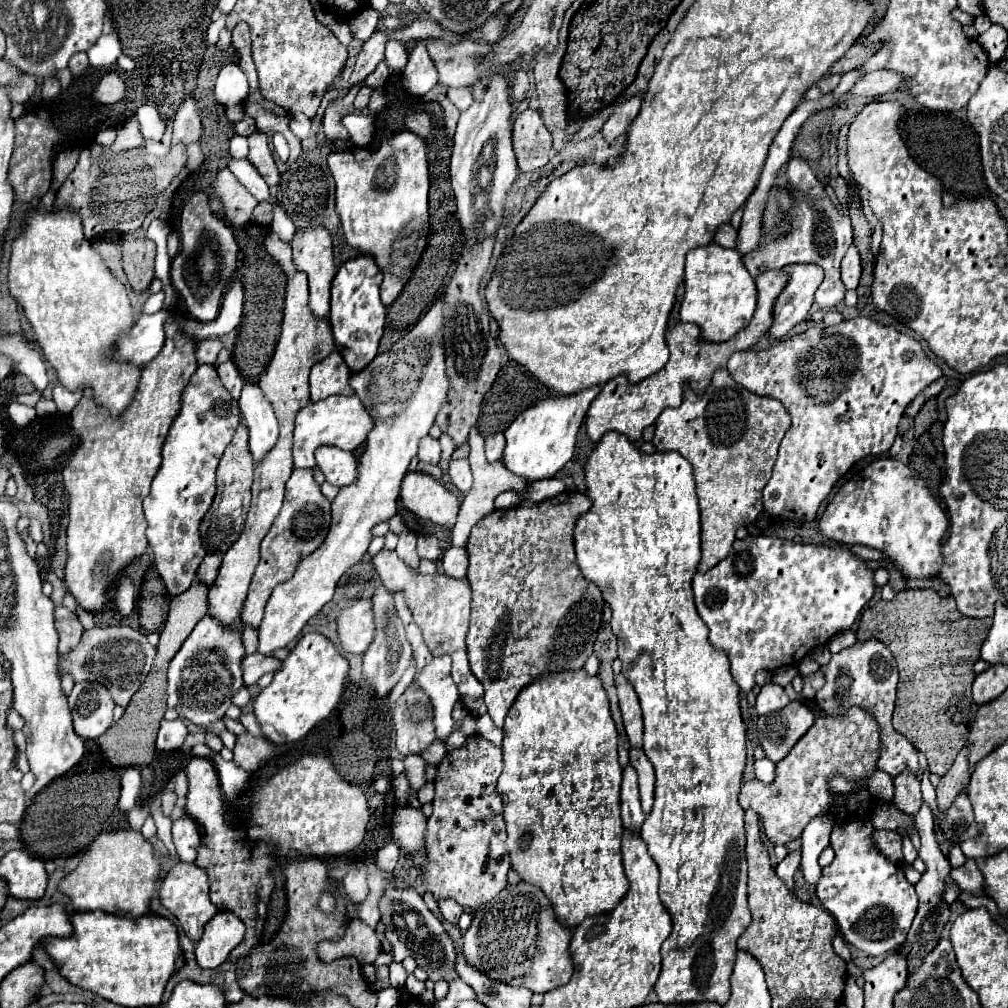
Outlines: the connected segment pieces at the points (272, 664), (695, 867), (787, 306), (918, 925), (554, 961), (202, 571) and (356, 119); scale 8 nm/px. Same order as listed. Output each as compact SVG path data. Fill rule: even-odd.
M248 654L242 658L242 670L244 670L244 684L252 686L258 682L260 676L266 672L276 672L280 668L280 660L272 656L262 656L262 654Z
M606 432L604 436L602 436L602 440L598 442L598 446L594 448L594 452L590 454L590 458L588 458L588 464L586 464L586 486L588 486L588 496L592 498L592 508L590 508L590 512L586 512L586 514L582 514L580 518L578 518L578 522L576 522L576 530L574 530L574 544L576 544L576 560L578 560L578 566L580 566L580 570L582 570L582 574L584 574L584 578L586 580L590 580L590 582L594 582L600 590L602 590L602 596L604 596L604 600L610 604L610 608L612 608L612 632L616 634L616 638L618 638L618 658L622 660L622 674L632 682L632 686L634 686L634 690L636 690L636 694L638 694L638 698L640 698L640 706L642 706L642 714L644 714L644 752L646 752L646 756L648 756L648 760L652 762L652 766L654 766L654 770L656 770L656 794L654 794L654 806L652 806L652 812L646 816L646 820L644 820L644 824L642 824L642 832L640 832L640 836L642 836L642 840L646 842L646 846L648 846L648 854L652 856L652 860L658 864L658 868L660 868L660 900L662 900L662 904L666 906L666 910L670 912L670 916L672 916L672 934L668 936L668 940L662 944L662 974L660 974L660 978L658 978L658 982L656 982L656 986L654 986L654 990L656 990L656 996L658 996L658 1000L662 1002L662 1004L698 1004L698 1002L718 1002L718 1004L726 1004L728 1002L728 998L730 998L730 974L732 974L732 968L734 968L734 962L736 962L736 952L738 952L738 948L736 948L736 940L740 938L740 934L752 924L752 912L750 912L750 908L748 908L748 892L746 892L746 852L744 852L744 848L746 848L746 830L744 830L744 810L738 806L738 794L740 794L740 786L742 786L742 776L744 776L744 768L746 768L746 726L744 726L744 722L742 722L742 714L740 714L740 706L738 706L738 692L740 692L740 688L736 686L736 682L734 682L734 678L732 678L732 674L730 674L730 670L728 670L728 656L722 652L722 650L716 650L710 642L708 642L708 626L704 624L704 620L698 616L698 612L696 612L696 606L694 606L694 596L692 596L692 576L696 574L696 566L698 566L698 562L700 562L700 510L698 510L698 496L696 496L696 484L694 484L694 476L692 476L692 464L682 456L682 454L678 454L678 452L654 452L654 454L644 454L644 452L640 452L624 434L620 434L620 432Z
M792 264L784 266L784 270L788 270L788 286L784 286L772 306L774 322L768 330L770 340L784 338L796 324L810 318L814 292L824 278L824 270L816 264Z
M922 800L922 806L920 810L914 814L914 822L916 822L916 828L920 832L920 840L922 840L922 846L920 846L920 858L928 864L928 870L922 874L922 880L916 884L916 894L918 894L918 912L916 912L916 918L912 922L912 928L908 932L908 942L912 942L912 950L908 954L908 970L912 972L916 968L916 964L920 962L922 956L926 956L930 950L934 950L934 946L938 944L940 940L940 932L944 928L944 924L948 922L950 918L950 908L942 902L940 898L940 892L946 888L944 880L946 876L950 874L950 862L948 858L942 854L938 842L936 842L936 836L934 836L934 814L930 810L930 806Z
M520 882L516 886L504 888L496 898L492 898L492 902L488 902L488 906L476 910L470 928L462 936L462 950L466 962L478 968L480 972L484 972L488 978L496 982L506 982L510 986L524 986L532 992L544 994L552 988L564 986L572 976L574 966L568 952L570 938L572 932L564 924L556 922L550 900L536 886Z
M206 554L206 558L202 560L202 564L200 564L200 568L198 568L196 578L202 580L204 584L212 586L212 582L216 580L216 574L218 574L220 562L222 562L222 554Z
M348 114L342 124L350 130L350 140L356 146L368 146L374 134L374 118L370 114Z

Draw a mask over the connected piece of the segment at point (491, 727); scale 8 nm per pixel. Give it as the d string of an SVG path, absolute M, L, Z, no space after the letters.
M484 714L484 716L480 716L480 718L476 720L476 732L478 732L480 736L490 738L492 744L498 744L498 746L502 744L502 736L504 736L504 734L502 734L502 728L498 728L488 714Z

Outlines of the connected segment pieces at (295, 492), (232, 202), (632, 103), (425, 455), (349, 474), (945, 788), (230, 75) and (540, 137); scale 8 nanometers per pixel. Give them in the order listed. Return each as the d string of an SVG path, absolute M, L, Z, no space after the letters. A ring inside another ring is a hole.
M296 468L286 482L284 506L260 544L260 564L254 572L248 596L244 600L244 608L240 614L242 624L258 630L258 626L264 618L264 606L268 604L272 590L278 584L292 578L298 562L302 558L310 556L324 542L328 528L330 528L330 500L324 498L324 494L320 492L320 486L314 482L312 470Z
M224 168L222 172L218 172L212 190L216 192L216 196L222 200L224 206L224 218L234 224L234 226L242 226L250 220L252 210L256 208L258 200L232 176L232 172L228 168Z
M636 94L632 96L630 100L622 102L622 104L616 104L610 118L606 120L604 128L602 128L602 134L606 140L614 140L618 138L620 134L626 134L628 126L632 124L632 120L638 116L638 110L640 110L640 104L642 104L642 96Z
M424 436L424 438L420 440L418 458L420 458L422 462L438 464L438 460L440 460L440 444L438 444L438 440L434 440L434 438L430 438L430 436Z
M320 446L316 450L316 462L326 482L334 486L346 486L356 478L356 458L352 452L344 452L336 446Z
M962 748L958 758L954 760L952 768L942 776L938 788L936 788L936 796L938 796L938 814L936 814L936 822L940 824L942 818L942 810L946 812L948 804L952 804L952 800L956 798L956 794L960 794L962 790L966 790L968 786L968 748Z
M224 66L216 82L216 100L224 106L242 104L248 96L248 78L240 66Z
M524 110L514 122L514 152L522 172L536 172L550 160L552 136L538 110Z

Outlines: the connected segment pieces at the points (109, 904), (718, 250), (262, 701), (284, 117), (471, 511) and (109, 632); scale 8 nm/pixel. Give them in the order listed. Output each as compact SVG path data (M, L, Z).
M136 830L102 832L88 846L76 870L64 876L58 890L66 894L74 910L104 910L124 918L140 918L150 912L150 898L156 890L160 862L146 838Z
M708 244L686 254L684 300L680 304L680 320L700 326L700 340L726 342L740 328L746 328L756 310L756 284L748 274L738 250Z
M304 634L290 650L270 686L254 698L254 716L272 744L288 744L304 738L336 708L348 676L348 660L322 634Z
M250 90L250 96L244 102L244 112L258 120L258 130L262 130L266 136L280 132L290 146L290 158L296 160L300 156L302 146L300 140L290 132L290 114L286 110L272 106L272 102L264 102L258 90Z
M476 426L470 430L470 466L472 466L472 476L474 476L474 486L470 488L470 492L466 492L464 496L464 502L460 506L456 524L452 530L452 545L456 547L465 547L468 541L470 530L476 525L484 516L488 516L492 512L492 504L494 504L494 498L500 494L500 492L506 492L508 490L517 491L520 496L526 494L528 486L524 486L524 482L520 482L518 476L514 474L508 474L508 470L504 470L504 464L498 460L494 464L486 462L484 458L484 436L476 430Z
M94 626L84 630L80 644L66 656L60 656L60 674L70 674L74 682L98 682L106 686L112 694L112 700L126 708L130 698L136 694L140 684L150 672L156 648L148 642L148 638L130 626Z

